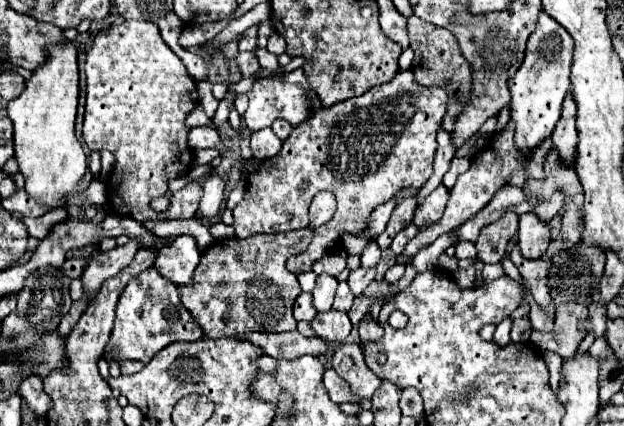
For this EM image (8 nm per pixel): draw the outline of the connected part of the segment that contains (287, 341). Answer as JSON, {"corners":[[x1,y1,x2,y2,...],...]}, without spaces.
{"corners":[[253,331,249,335,237,335,241,341,251,341,257,347,263,349,263,353,275,357,275,359,297,359,301,355,325,355,327,345,325,339,313,335,313,337,303,337,299,331,289,331,289,333,259,333]]}

